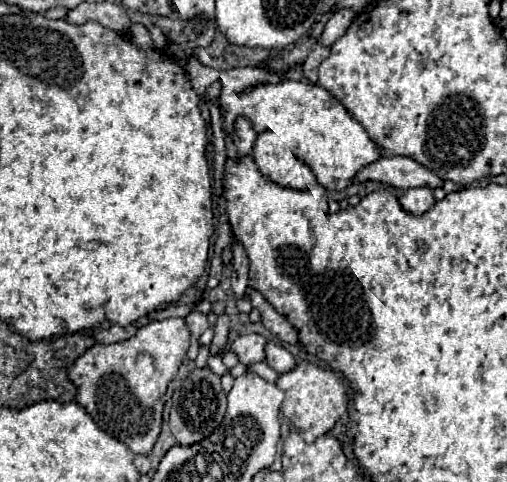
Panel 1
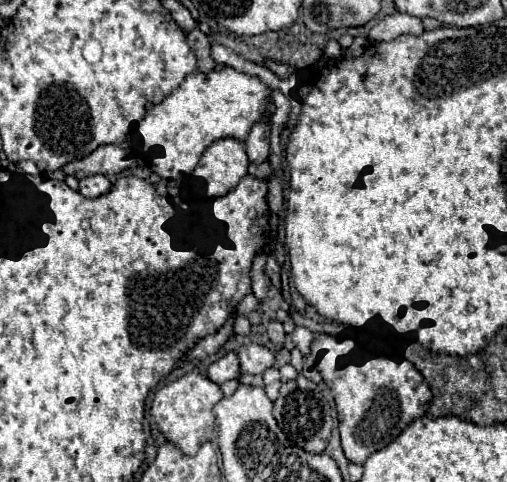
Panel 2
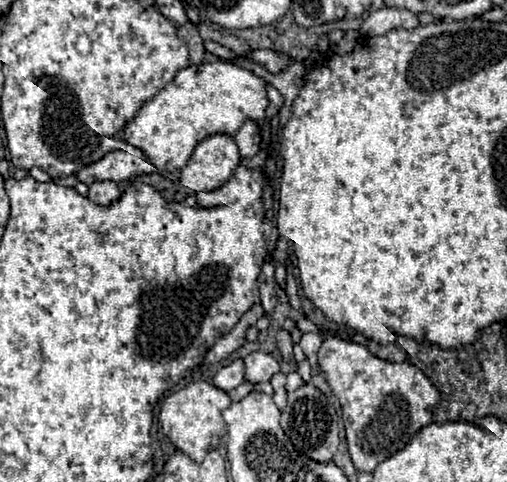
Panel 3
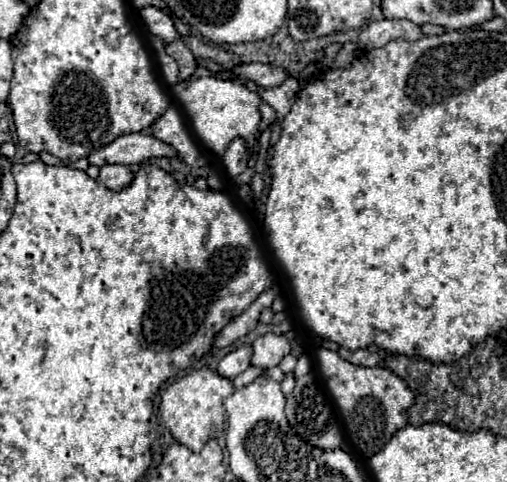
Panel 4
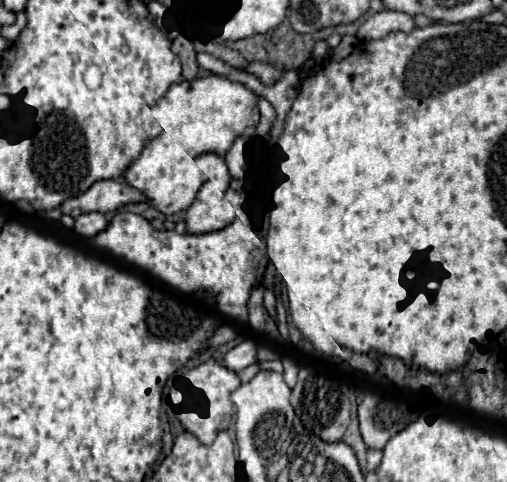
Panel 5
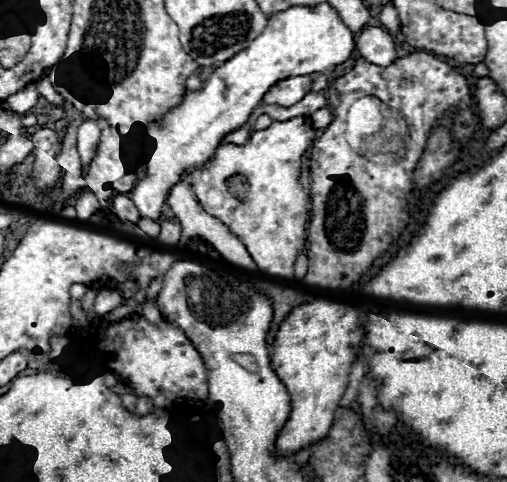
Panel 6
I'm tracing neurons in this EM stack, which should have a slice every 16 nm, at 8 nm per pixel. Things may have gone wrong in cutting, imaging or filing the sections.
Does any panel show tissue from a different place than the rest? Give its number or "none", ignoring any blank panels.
6

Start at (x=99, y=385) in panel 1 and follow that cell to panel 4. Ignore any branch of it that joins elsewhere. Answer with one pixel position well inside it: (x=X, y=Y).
(x=358, y=408)

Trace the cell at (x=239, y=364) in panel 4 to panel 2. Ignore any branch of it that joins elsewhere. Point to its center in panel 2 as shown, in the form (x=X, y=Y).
(x=228, y=367)

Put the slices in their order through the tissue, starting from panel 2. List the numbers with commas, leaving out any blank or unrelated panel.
2, 5, 3, 4, 1

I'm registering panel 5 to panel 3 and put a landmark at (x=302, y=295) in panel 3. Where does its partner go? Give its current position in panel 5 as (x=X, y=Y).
(x=291, y=323)

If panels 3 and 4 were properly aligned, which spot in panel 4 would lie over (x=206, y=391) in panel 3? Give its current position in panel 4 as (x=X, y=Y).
(x=209, y=379)

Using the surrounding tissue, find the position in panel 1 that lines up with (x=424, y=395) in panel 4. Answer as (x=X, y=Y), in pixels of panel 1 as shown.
(x=58, y=373)

